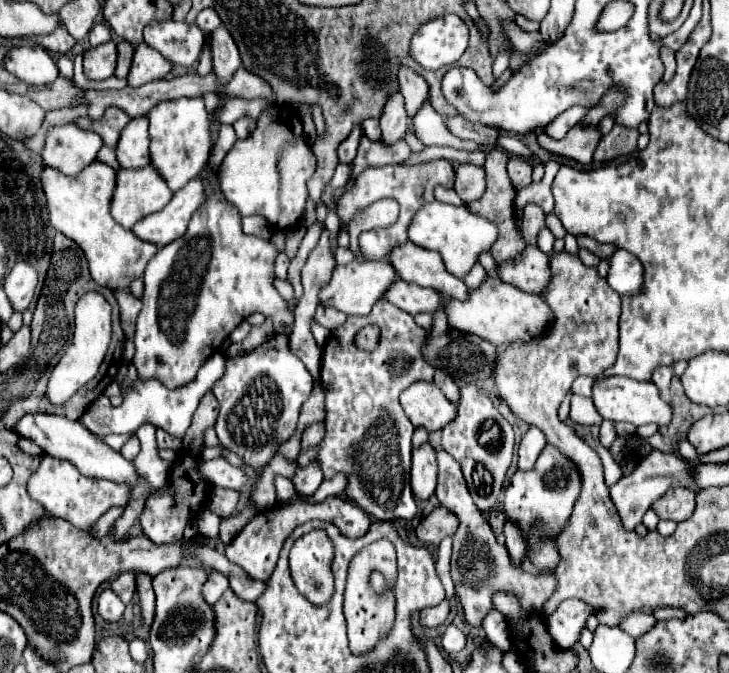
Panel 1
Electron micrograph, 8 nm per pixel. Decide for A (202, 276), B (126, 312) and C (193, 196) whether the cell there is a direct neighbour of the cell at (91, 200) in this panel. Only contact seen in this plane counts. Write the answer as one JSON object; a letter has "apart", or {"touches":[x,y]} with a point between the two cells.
{"A":{"touches":[148,261]},"B":{"touches":[121,289]},"C":{"touches":[144,239]}}

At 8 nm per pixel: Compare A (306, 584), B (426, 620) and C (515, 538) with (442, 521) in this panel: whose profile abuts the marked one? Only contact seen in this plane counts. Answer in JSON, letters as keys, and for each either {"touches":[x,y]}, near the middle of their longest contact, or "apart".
{"A":"apart","B":"apart","C":"apart"}

